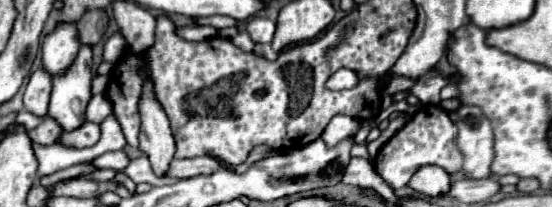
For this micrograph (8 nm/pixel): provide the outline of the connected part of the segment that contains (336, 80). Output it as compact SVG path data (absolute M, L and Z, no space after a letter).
M350 68L336 70L326 82L326 86L330 90L344 90L344 88L350 88L350 86L356 86L356 84L358 84L358 74L354 74L354 70L350 70Z

